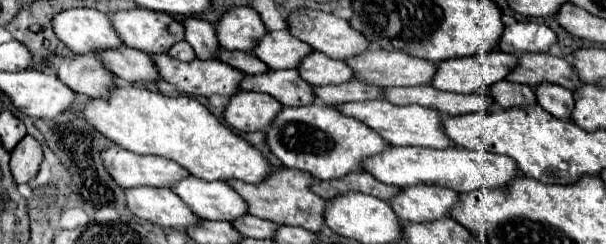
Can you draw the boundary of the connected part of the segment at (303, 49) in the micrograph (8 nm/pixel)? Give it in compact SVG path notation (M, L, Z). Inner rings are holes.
M287 30L281 32L267 32L257 48L253 48L253 54L265 62L271 70L281 70L281 68L297 68L301 58L309 54L311 48L309 44L297 40L291 36Z

